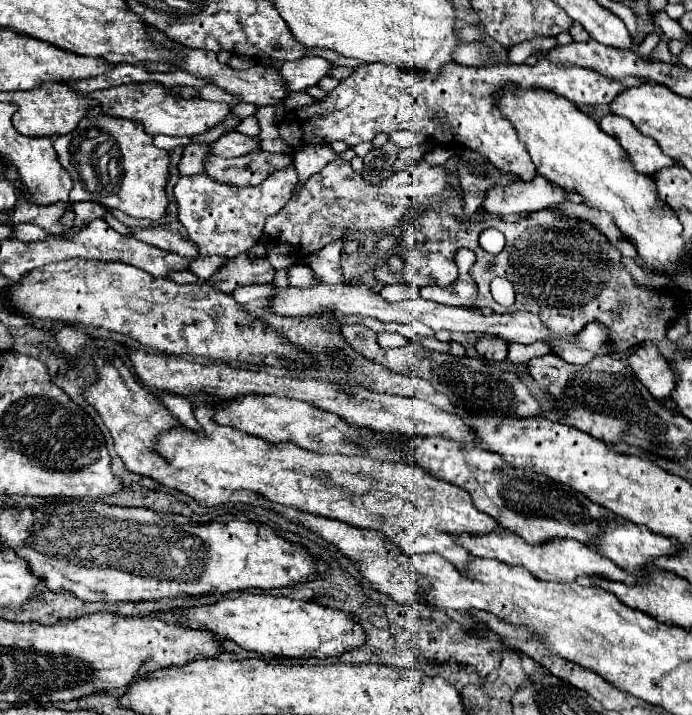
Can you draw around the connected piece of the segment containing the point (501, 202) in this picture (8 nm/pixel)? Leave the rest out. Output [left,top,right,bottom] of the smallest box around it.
[483,174,565,214]

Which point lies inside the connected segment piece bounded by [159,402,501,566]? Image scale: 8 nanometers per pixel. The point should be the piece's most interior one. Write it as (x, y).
(418, 513)

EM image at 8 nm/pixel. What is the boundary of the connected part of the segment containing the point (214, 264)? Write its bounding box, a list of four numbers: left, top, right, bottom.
[189,256,225,281]

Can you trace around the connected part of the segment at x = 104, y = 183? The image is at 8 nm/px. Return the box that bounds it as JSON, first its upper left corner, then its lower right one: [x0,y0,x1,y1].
[53,114,169,222]

